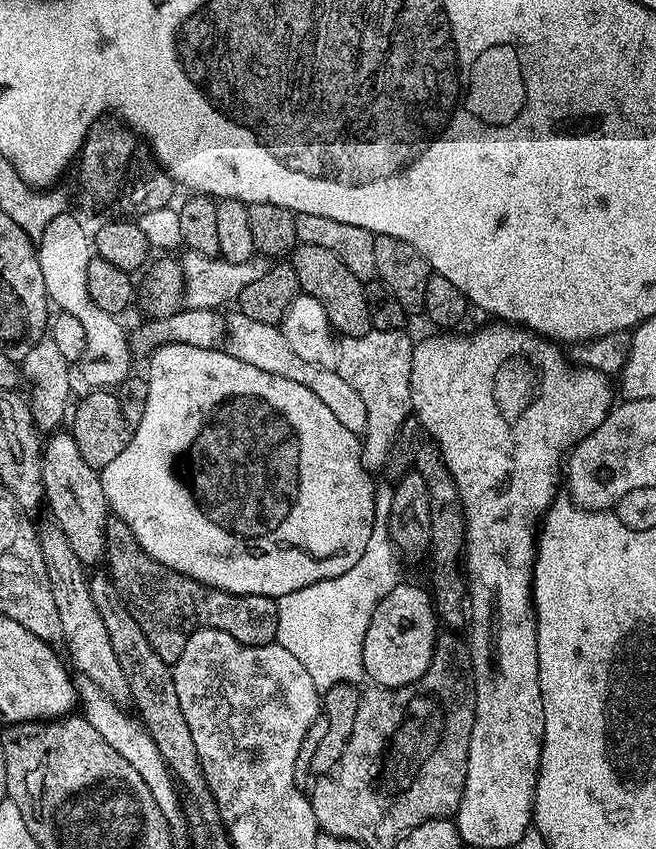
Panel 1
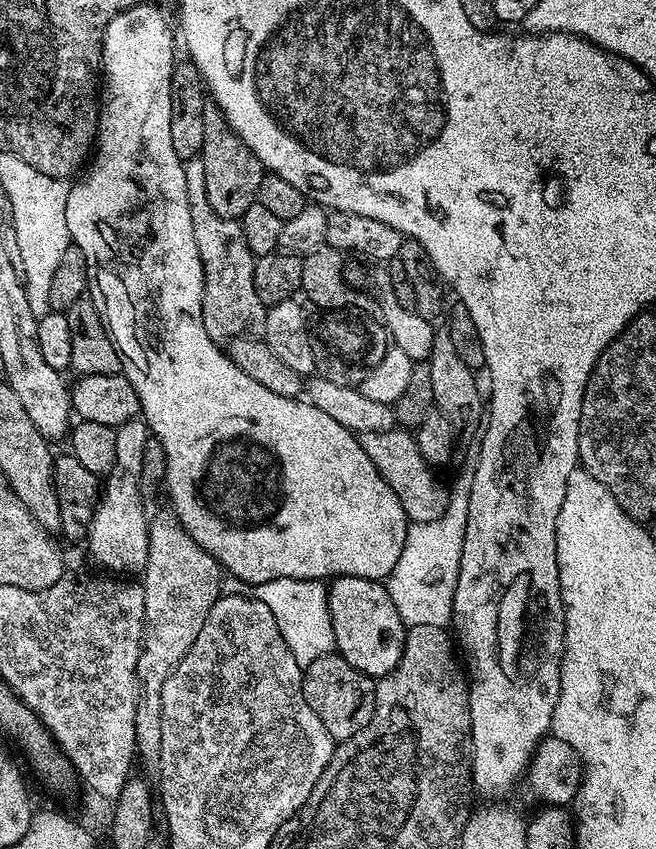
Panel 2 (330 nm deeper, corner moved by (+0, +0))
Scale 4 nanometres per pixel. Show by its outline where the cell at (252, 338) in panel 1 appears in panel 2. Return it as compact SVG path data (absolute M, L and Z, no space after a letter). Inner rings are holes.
M393 426L386 432L362 432L358 439L362 450L370 454L370 462L386 478L390 490L398 494L398 502L402 502L402 510L407 514L409 521L421 524L438 518L442 511L442 492L436 485L436 476L432 465L424 460L416 445L415 435L411 431L401 430Z

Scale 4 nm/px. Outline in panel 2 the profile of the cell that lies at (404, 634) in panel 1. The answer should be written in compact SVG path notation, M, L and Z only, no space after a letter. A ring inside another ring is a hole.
M337 576L327 585L328 589L328 613L332 623L332 643L335 651L339 652L354 670L373 678L379 678L390 674L394 666L402 658L404 649L404 633L406 625L398 614L398 606L390 598L387 587L381 581L367 580L357 576Z

